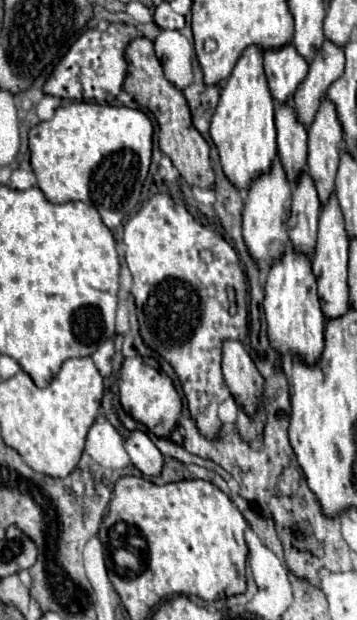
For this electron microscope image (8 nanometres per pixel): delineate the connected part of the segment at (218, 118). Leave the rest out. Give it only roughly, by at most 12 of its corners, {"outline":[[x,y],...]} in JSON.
{"outline":[[260,46],[244,50],[210,122],[222,168],[248,188],[276,156]]}

